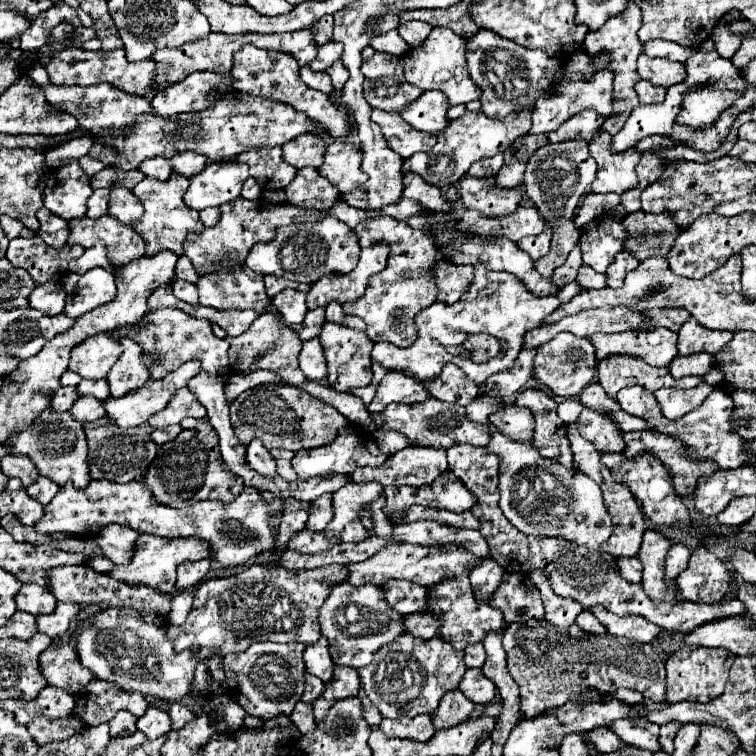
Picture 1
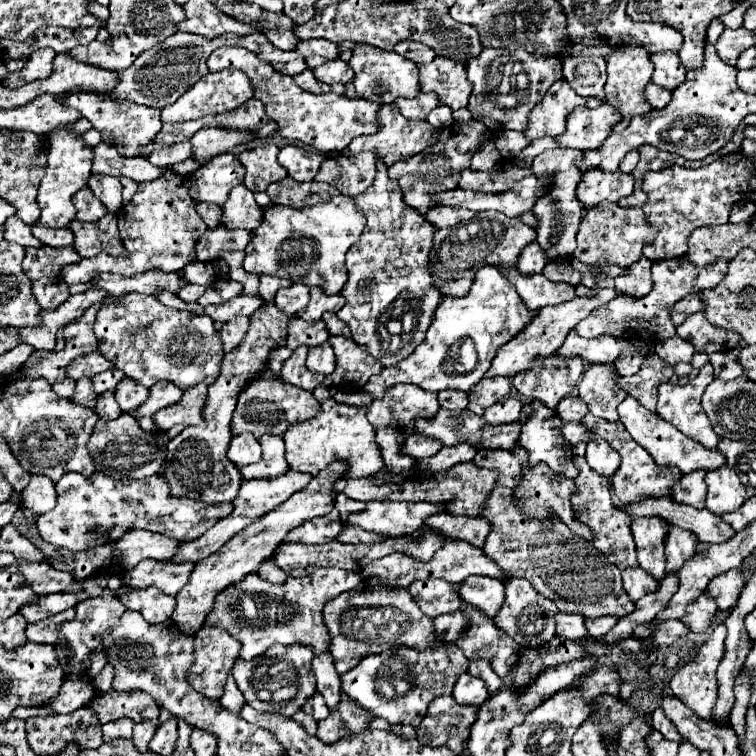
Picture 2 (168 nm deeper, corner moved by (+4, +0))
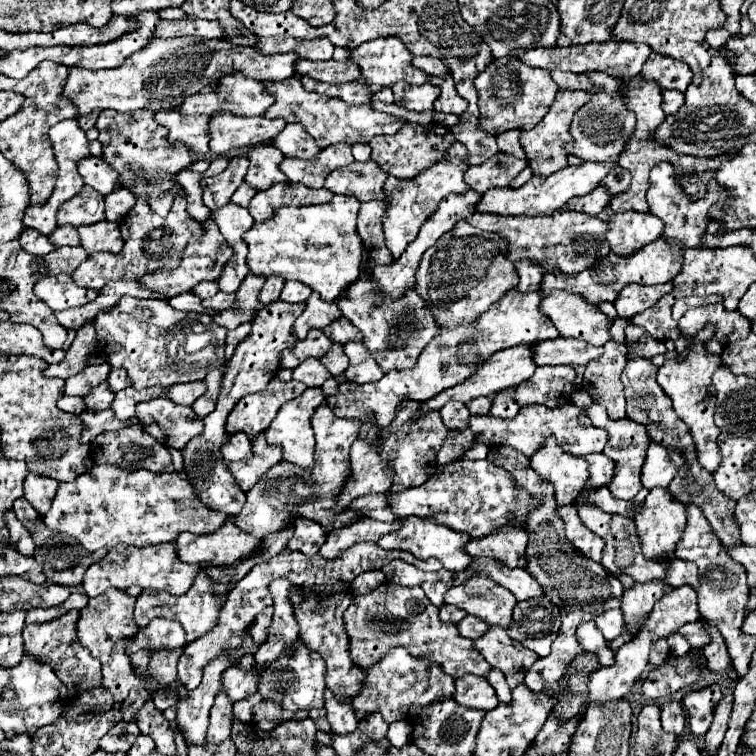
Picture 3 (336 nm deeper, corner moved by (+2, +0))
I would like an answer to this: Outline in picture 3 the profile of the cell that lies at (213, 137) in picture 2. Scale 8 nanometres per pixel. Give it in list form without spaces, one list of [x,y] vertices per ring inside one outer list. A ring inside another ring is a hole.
[[[218,111],[212,115],[210,127],[212,153],[236,157],[238,149],[242,147],[252,147],[274,139],[274,135],[286,127],[286,121],[268,117],[238,117],[230,115],[228,111]]]

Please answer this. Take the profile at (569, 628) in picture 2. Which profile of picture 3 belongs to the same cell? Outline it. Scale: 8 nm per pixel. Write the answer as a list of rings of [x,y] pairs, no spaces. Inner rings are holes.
[[[588,621],[588,623],[582,623],[578,627],[578,641],[580,645],[594,653],[600,661],[602,667],[610,667],[614,665],[614,651],[610,651],[608,647],[608,641],[604,639],[604,635],[598,631],[598,627],[594,625],[594,621]]]

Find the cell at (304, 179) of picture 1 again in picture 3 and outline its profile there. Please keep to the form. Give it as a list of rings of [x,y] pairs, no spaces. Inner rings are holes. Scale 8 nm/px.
[[[278,183],[266,191],[258,191],[250,201],[250,215],[256,221],[266,221],[276,209],[284,205],[320,205],[328,203],[334,195],[326,189],[310,189],[300,183]]]

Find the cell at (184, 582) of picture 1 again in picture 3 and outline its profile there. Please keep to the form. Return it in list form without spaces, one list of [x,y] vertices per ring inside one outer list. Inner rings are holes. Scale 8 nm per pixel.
[[[174,543],[168,545],[150,545],[150,547],[134,547],[134,545],[118,545],[108,551],[108,555],[92,563],[82,579],[84,593],[88,597],[102,595],[110,587],[128,589],[132,585],[140,585],[142,589],[154,589],[154,591],[168,591],[172,595],[182,595],[188,591],[188,587],[194,583],[198,575],[198,565],[190,565],[178,559],[178,551]]]

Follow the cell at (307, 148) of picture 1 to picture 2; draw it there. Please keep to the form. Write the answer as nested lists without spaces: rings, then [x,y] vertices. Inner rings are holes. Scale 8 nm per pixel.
[[[286,145],[278,153],[278,161],[292,179],[312,181],[320,169],[320,163],[324,161],[324,155],[316,153],[316,151],[308,151],[304,147]]]

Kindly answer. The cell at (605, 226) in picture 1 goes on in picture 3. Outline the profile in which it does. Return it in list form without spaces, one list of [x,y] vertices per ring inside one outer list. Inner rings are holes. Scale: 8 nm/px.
[[[616,213],[610,217],[606,239],[616,255],[630,257],[634,251],[656,241],[662,235],[662,229],[664,223],[652,213]]]

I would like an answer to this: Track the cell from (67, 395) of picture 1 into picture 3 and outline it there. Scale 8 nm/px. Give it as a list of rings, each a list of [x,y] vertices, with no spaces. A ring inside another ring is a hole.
[[[106,381],[94,391],[90,391],[90,395],[84,397],[84,403],[88,409],[108,409],[112,401],[114,401],[114,393],[108,389]]]

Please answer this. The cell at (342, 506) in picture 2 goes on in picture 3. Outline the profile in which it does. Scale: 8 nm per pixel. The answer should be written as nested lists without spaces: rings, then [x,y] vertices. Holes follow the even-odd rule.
[[[380,493],[380,495],[364,495],[364,497],[358,497],[352,501],[354,511],[362,511],[362,515],[370,517],[370,519],[376,519],[376,521],[396,521],[396,515],[390,511],[390,505],[388,505],[388,495],[386,493]]]

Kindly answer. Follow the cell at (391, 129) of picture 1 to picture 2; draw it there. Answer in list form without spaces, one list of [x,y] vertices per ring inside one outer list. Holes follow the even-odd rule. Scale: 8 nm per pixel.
[[[390,103],[390,105],[382,105],[378,109],[378,115],[376,115],[376,121],[380,123],[380,129],[372,135],[364,135],[364,137],[356,137],[350,145],[348,145],[348,151],[350,155],[358,155],[362,151],[376,151],[386,165],[392,165],[396,161],[404,161],[420,151],[424,151],[426,147],[434,145],[436,139],[440,137],[440,131],[436,127],[432,127],[428,121],[408,121],[400,115],[400,111],[396,111],[396,105]]]

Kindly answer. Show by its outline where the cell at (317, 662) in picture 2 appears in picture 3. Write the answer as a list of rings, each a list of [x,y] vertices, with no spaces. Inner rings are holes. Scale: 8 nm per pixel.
[[[326,691],[326,713],[334,735],[348,735],[358,727],[352,703],[338,703],[332,691]]]

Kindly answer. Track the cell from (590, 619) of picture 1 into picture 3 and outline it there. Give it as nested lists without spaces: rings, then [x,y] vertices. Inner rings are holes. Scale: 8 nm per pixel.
[[[610,609],[602,615],[598,615],[598,619],[594,619],[594,621],[596,621],[596,627],[602,631],[602,635],[608,641],[614,641],[624,631],[624,617],[622,617],[620,609]]]

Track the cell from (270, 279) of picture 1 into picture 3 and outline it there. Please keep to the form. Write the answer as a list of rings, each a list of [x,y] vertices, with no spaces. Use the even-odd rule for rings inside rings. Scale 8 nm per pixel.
[[[268,277],[266,283],[264,283],[264,287],[262,287],[262,291],[260,291],[260,295],[258,295],[258,301],[260,301],[262,305],[270,305],[270,303],[278,301],[282,287],[284,287],[284,279]]]

